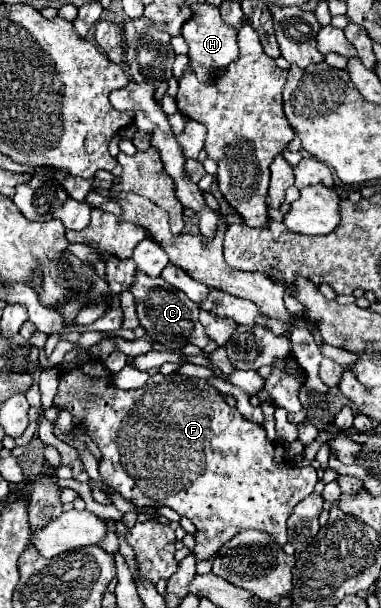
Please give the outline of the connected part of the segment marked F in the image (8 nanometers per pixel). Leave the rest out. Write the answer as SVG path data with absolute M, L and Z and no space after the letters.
M93 362L93 364L85 364L85 366L77 366L77 368L71 368L67 370L65 374L61 374L59 378L59 392L55 394L55 400L53 400L53 406L57 410L67 410L71 416L73 416L73 422L77 428L85 430L87 436L99 446L103 458L101 458L101 476L103 480L115 488L125 500L129 500L131 504L135 504L137 508L147 508L147 506L169 506L173 508L177 514L181 516L187 516L197 532L195 532L195 548L193 548L193 556L195 560L209 560L213 558L219 548L223 544L227 544L235 534L239 534L241 530L261 530L261 532L267 532L275 538L277 544L285 546L287 544L287 518L291 516L295 504L299 504L299 500L307 498L315 484L319 482L317 478L317 472L313 466L293 466L293 464L275 464L273 462L273 456L275 456L275 442L271 442L265 434L265 428L259 426L259 424L253 424L249 420L245 420L237 408L231 408L225 398L213 388L209 386L205 380L199 380L199 378L189 378L189 376L181 376L181 374L167 374L167 376L151 376L149 382L143 386L143 388L137 388L137 390L119 390L113 386L113 372L103 364L103 362Z

